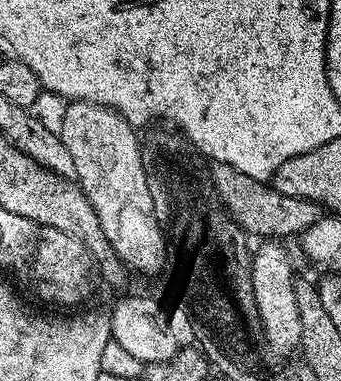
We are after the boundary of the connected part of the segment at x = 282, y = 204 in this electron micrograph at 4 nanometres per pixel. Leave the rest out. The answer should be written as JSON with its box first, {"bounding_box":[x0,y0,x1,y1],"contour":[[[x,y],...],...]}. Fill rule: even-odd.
{"bounding_box":[209,162,324,240],"contour":[[[214,162],[209,167],[209,172],[214,191],[218,193],[218,201],[233,216],[236,224],[255,239],[258,237],[258,240],[286,240],[289,234],[300,236],[324,216],[323,207],[312,200],[284,196],[284,193],[274,190],[270,184],[252,176],[244,176],[244,172],[223,162]]]}

